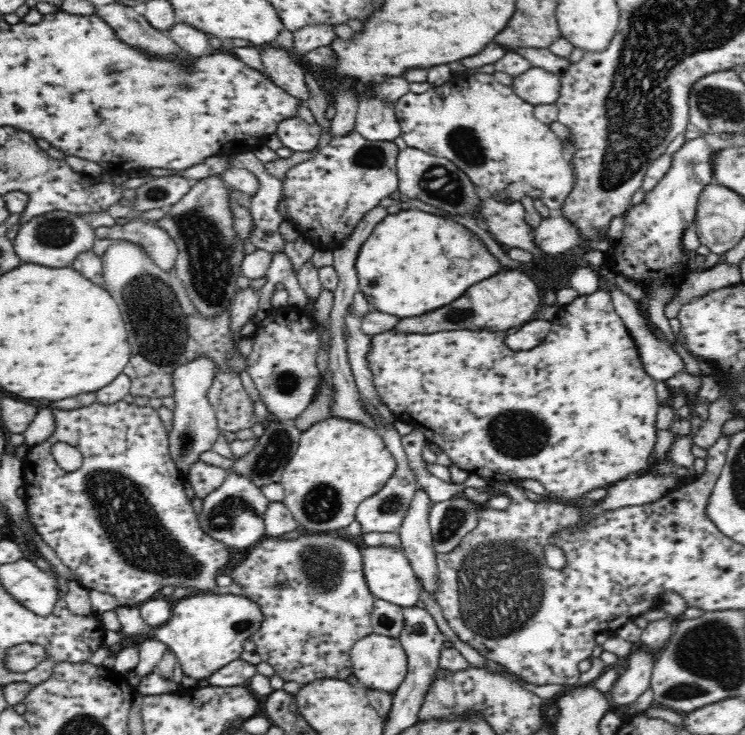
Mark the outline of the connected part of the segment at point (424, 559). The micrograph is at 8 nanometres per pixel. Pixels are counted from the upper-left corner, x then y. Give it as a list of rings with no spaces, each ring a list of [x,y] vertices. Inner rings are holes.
[[[416,488],[410,510],[398,530],[401,546],[423,589],[434,597],[438,590],[438,553],[429,525],[431,502],[423,488]]]

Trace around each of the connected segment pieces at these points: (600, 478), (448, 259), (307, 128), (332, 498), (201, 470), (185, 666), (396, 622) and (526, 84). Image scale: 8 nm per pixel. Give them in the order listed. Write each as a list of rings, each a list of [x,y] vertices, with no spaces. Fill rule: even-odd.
[[[604,289],[592,295],[581,295],[574,302],[560,306],[552,319],[552,332],[546,340],[528,352],[514,352],[504,342],[504,332],[486,332],[486,330],[454,330],[454,332],[405,333],[394,329],[374,335],[371,338],[372,348],[368,354],[368,366],[373,376],[373,383],[380,400],[391,410],[396,420],[407,422],[414,429],[422,431],[425,438],[438,445],[452,459],[458,468],[470,474],[481,476],[488,483],[518,482],[533,478],[538,480],[546,494],[557,496],[562,500],[582,498],[593,488],[606,488],[621,480],[628,479],[630,474],[640,470],[651,469],[655,462],[653,457],[656,444],[656,421],[658,416],[658,399],[656,399],[657,380],[642,370],[638,348],[628,332],[625,323],[615,312],[610,294]]]
[[[410,204],[397,213],[386,215],[386,218],[374,226],[356,256],[360,294],[365,299],[368,298],[368,302],[380,312],[392,314],[399,319],[410,319],[410,316],[420,316],[424,312],[450,304],[460,298],[472,284],[502,272],[502,264],[498,262],[498,258],[488,252],[486,244],[482,244],[476,234],[472,234],[466,226],[448,218],[440,218],[436,214],[428,214],[418,208],[424,207]]]
[[[292,117],[278,124],[277,136],[283,146],[290,148],[293,152],[308,152],[314,150],[318,144],[321,127],[318,123],[309,124],[301,117]]]
[[[328,418],[300,434],[298,448],[284,468],[280,480],[285,490],[283,503],[298,521],[300,531],[334,533],[340,528],[347,530],[348,525],[356,520],[357,506],[374,496],[388,482],[394,470],[396,459],[388,451],[378,430],[350,420]]]
[[[198,460],[189,468],[186,477],[187,488],[191,495],[203,499],[217,488],[220,488],[227,476],[226,469]]]
[[[214,592],[192,594],[180,600],[173,600],[170,620],[160,626],[148,625],[140,617],[138,606],[120,606],[114,611],[122,624],[118,632],[121,637],[146,636],[163,642],[177,656],[183,674],[195,678],[200,683],[212,672],[239,658],[244,640],[260,628],[263,619],[261,608],[248,596]]]
[[[375,599],[374,608],[370,614],[374,633],[398,639],[404,626],[403,609],[386,600]]]
[[[532,67],[515,76],[511,87],[522,100],[533,106],[555,104],[560,94],[561,81],[559,74]]]

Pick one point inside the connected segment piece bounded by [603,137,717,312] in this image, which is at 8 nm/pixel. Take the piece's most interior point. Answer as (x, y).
(650, 249)

